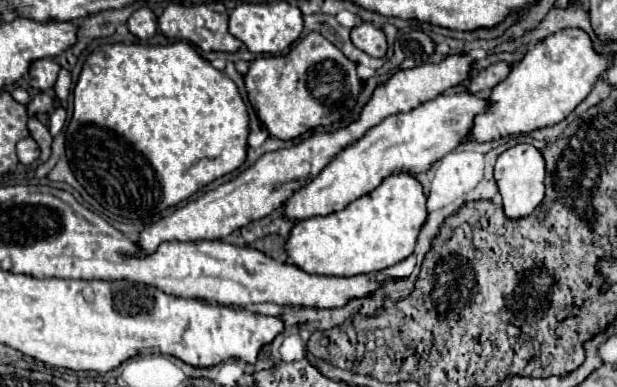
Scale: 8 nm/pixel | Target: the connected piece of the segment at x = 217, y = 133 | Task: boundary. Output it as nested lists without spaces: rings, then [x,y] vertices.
[[[177,41],[173,45],[143,45],[143,43],[113,43],[105,45],[103,51],[93,51],[81,69],[81,75],[77,79],[77,85],[73,89],[73,117],[67,125],[65,133],[65,147],[67,147],[67,159],[71,165],[71,171],[75,179],[85,187],[85,191],[99,201],[107,211],[121,215],[131,221],[153,221],[155,215],[159,215],[163,209],[177,205],[179,201],[189,199],[197,189],[211,183],[217,177],[223,177],[225,173],[235,171],[247,157],[247,135],[249,135],[249,117],[247,107],[235,87],[235,83],[217,71],[209,61],[205,61],[189,43]]]

